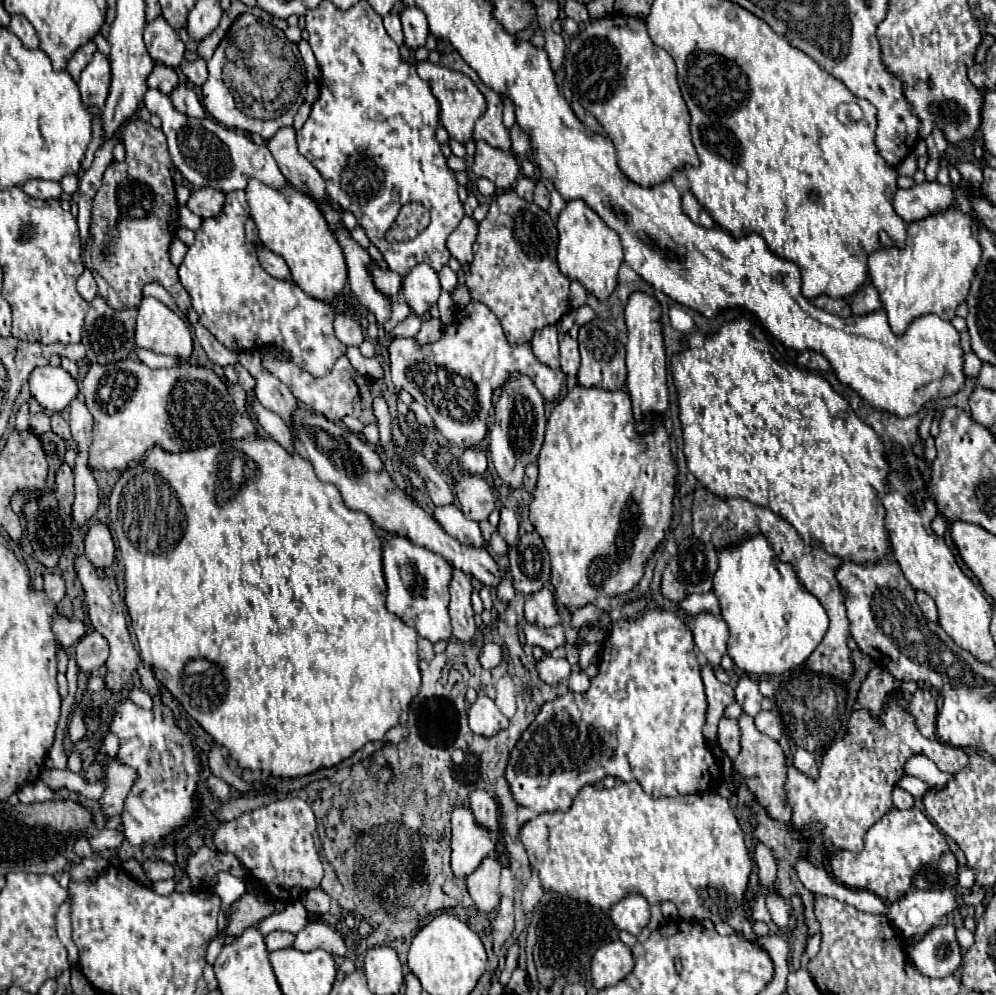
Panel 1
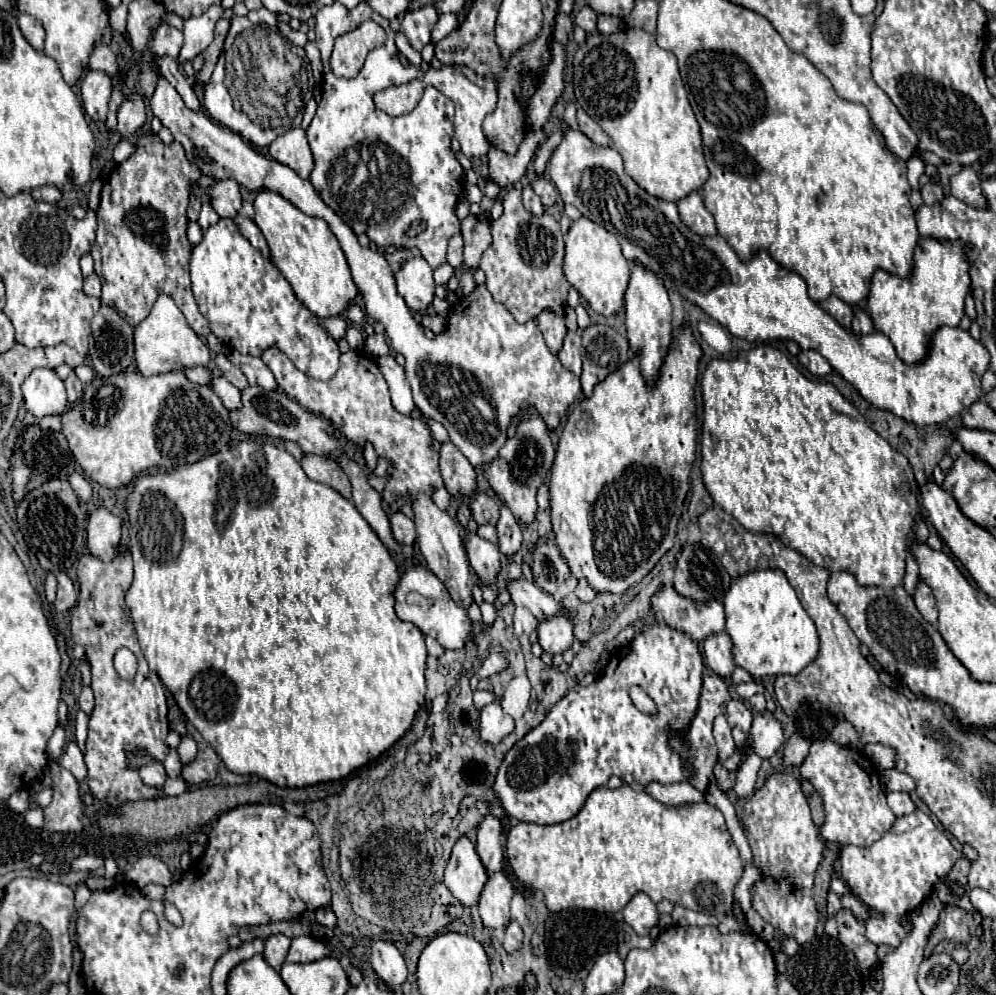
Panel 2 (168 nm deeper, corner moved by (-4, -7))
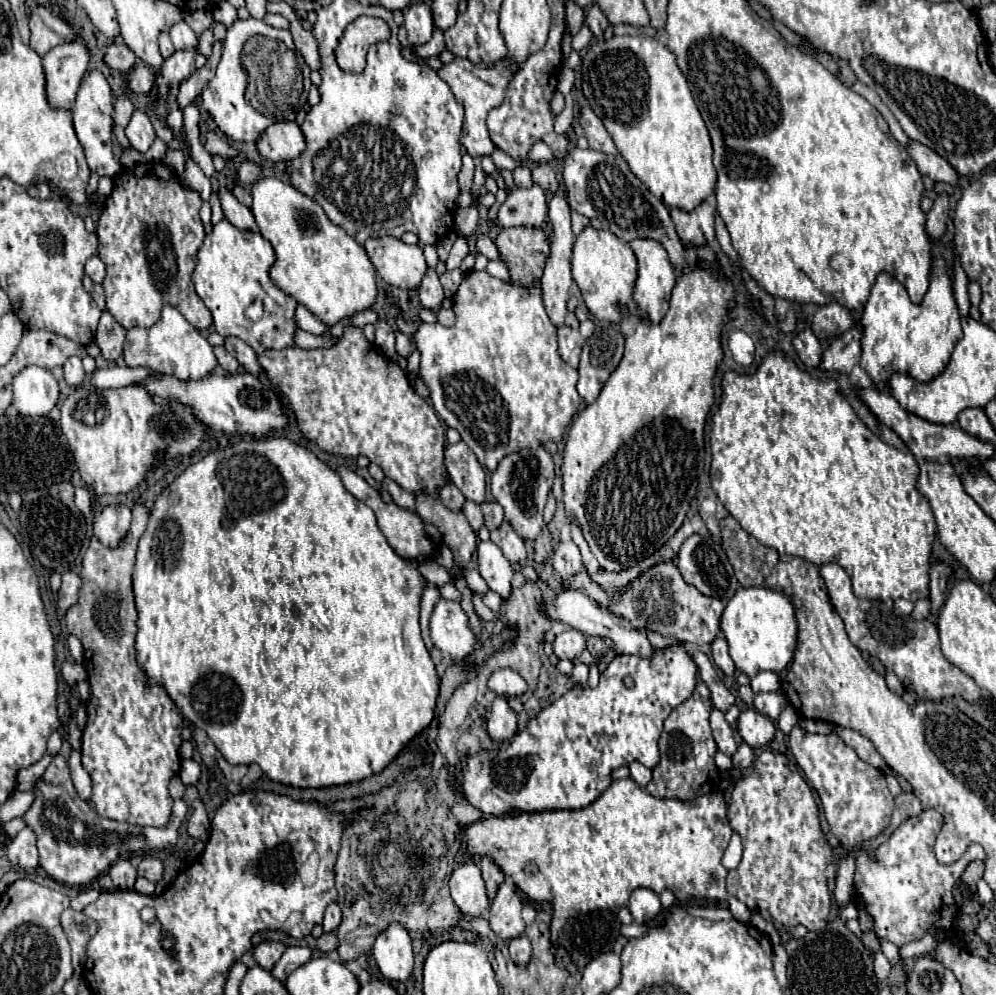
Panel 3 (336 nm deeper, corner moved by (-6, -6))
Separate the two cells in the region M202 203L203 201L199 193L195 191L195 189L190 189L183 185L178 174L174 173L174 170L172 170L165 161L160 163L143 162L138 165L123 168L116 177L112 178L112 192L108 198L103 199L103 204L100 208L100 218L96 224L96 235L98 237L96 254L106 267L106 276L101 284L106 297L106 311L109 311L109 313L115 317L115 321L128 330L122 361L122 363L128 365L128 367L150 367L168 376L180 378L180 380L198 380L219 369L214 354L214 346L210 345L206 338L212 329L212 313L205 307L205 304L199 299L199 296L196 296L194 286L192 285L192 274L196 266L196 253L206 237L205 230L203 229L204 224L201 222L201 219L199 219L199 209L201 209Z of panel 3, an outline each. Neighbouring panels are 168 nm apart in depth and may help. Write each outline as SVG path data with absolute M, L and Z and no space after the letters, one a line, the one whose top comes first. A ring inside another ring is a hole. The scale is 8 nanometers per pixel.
M165 161L141 163L123 168L112 178L112 192L103 199L100 208L96 235L97 255L105 264L106 276L102 288L106 297L106 311L125 329L151 327L159 320L165 305L171 305L193 325L203 336L212 329L212 313L196 296L192 285L192 274L196 266L196 253L206 237L204 224L199 219L199 209L203 201L195 189L186 187Z
M171 305L163 307L159 320L151 327L128 329L122 363L128 367L150 367L180 380L198 380L219 369L214 346Z

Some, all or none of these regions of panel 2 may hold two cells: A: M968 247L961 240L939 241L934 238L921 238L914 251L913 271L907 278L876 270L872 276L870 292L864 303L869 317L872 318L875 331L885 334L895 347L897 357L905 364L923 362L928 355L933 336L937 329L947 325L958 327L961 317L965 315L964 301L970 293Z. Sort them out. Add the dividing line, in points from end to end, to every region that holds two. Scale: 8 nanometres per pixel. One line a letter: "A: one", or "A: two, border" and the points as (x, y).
A: one

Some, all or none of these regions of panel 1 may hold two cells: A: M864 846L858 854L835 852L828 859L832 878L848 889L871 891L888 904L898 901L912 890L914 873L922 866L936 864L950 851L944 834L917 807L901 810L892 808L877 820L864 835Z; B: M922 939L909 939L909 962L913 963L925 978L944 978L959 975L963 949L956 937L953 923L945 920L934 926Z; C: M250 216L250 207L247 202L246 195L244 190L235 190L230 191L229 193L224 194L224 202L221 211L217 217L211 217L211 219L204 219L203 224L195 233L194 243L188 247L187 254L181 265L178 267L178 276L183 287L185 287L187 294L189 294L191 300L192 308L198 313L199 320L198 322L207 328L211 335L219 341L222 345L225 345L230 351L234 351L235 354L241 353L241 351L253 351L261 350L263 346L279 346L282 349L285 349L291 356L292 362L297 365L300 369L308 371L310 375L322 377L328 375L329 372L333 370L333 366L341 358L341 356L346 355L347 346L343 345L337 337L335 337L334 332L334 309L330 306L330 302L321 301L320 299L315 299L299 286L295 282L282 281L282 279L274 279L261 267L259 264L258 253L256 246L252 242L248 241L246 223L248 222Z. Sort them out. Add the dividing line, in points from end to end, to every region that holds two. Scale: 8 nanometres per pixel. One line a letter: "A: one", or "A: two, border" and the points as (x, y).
A: one
B: one
C: one

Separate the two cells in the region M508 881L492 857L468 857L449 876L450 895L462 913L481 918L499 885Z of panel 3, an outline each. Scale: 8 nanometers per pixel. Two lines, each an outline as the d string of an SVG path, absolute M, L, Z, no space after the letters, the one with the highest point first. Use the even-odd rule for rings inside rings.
M478 857L478 865L479 868L481 868L481 874L486 883L487 896L492 899L495 897L499 885L508 881L507 876L503 874L503 871L501 871L499 865L493 861L492 857Z
M468 857L449 876L450 895L462 913L481 918L490 906L477 857Z

